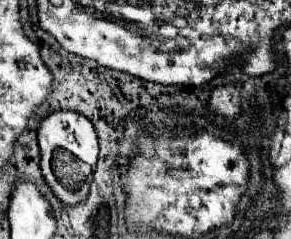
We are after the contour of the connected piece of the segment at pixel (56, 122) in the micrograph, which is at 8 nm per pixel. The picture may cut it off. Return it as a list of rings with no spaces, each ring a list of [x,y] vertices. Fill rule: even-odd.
[[[58,109],[52,111],[50,115],[46,115],[40,125],[38,125],[38,145],[40,145],[40,153],[42,153],[42,173],[46,177],[46,183],[50,185],[50,189],[56,193],[56,197],[66,203],[66,205],[74,205],[78,201],[82,201],[86,197],[86,187],[78,187],[78,189],[68,189],[64,187],[52,173],[52,153],[54,149],[62,147],[66,151],[70,151],[74,157],[78,157],[80,161],[88,163],[92,169],[96,167],[96,159],[98,159],[98,137],[96,137],[96,129],[92,125],[92,121],[88,117],[84,117],[78,111],[70,111],[70,109]]]

